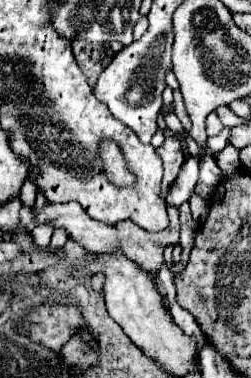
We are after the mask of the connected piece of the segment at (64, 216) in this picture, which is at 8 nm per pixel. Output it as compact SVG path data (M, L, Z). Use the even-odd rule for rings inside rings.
M65 202L65 204L47 204L39 214L37 214L37 224L41 222L51 222L53 228L65 228L67 234L79 242L85 250L89 252L121 252L123 256L127 256L129 260L137 262L143 270L147 272L159 272L161 262L163 262L163 250L169 244L177 244L179 242L179 208L169 206L169 226L161 232L147 232L143 228L139 228L135 222L131 220L121 220L115 226L103 224L99 220L93 220L91 216L87 216L87 212L81 208L81 204L77 202Z

